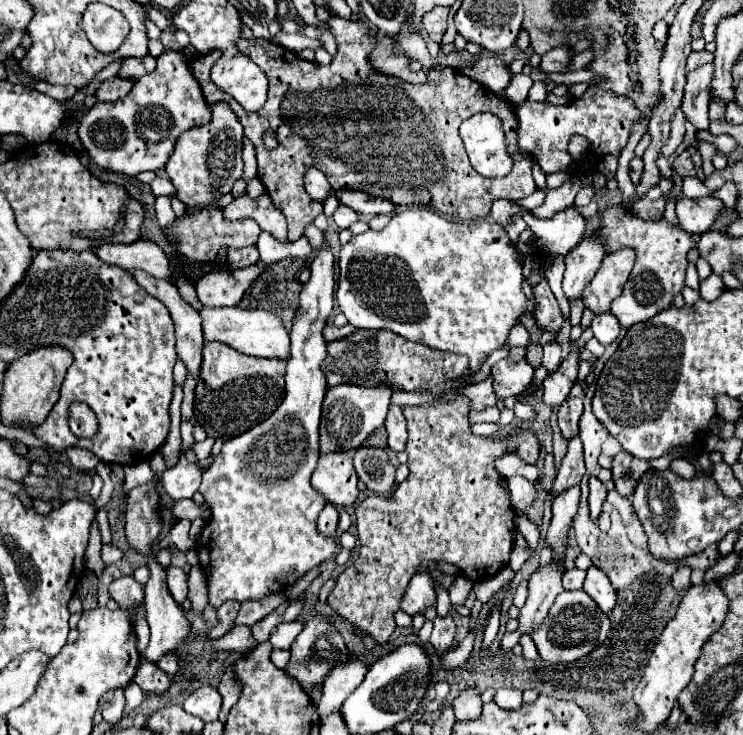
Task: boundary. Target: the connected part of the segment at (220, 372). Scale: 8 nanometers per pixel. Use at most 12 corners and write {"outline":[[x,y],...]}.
{"outline":[[204,344],[194,420],[230,440],[284,400],[286,360]]}

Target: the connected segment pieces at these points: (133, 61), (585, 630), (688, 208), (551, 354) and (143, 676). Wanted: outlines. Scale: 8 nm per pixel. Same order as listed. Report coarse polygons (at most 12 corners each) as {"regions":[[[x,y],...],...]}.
{"regions":[[[124,58],[120,78],[138,80],[156,68],[156,58]],[[564,590],[532,640],[546,662],[574,662],[610,620],[584,590]],[[680,198],[680,228],[708,232],[720,210],[718,198]],[[556,342],[544,346],[542,366],[548,374],[556,372],[560,358],[560,346]],[[140,660],[134,682],[144,694],[164,694],[170,678]]]}

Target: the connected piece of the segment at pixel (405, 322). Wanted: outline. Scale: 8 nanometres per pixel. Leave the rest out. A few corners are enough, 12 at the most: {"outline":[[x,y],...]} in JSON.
{"outline":[[424,208],[340,250],[354,328],[464,354],[526,296],[496,222]]}

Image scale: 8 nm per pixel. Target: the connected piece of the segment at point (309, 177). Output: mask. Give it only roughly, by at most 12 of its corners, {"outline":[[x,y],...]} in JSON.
{"outline":[[318,168],[304,174],[306,192],[324,202],[330,184]]}

